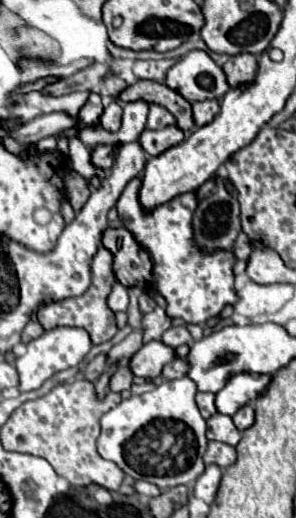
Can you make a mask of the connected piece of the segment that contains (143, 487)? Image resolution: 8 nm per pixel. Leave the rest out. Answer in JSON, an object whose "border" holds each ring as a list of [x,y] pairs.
{"border":[[[135,481],[133,487],[135,487],[135,491],[137,491],[139,495],[149,497],[149,499],[155,497],[155,495],[159,495],[159,489],[157,489],[153,483],[147,483],[147,481]]]}

